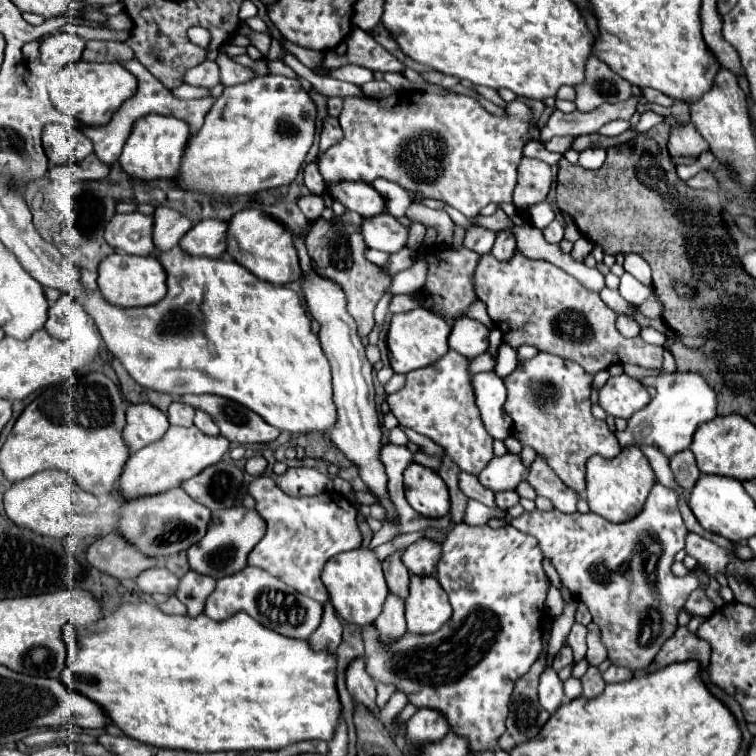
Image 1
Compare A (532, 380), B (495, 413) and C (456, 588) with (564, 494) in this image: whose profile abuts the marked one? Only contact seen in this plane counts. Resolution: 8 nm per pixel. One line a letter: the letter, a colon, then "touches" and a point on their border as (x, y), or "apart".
A: touches (559, 476)
B: apart
C: apart

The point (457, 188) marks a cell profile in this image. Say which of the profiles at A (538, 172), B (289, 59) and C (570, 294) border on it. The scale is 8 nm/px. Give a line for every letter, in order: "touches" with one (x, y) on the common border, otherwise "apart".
A: touches (516, 179)
B: touches (353, 97)
C: apart

